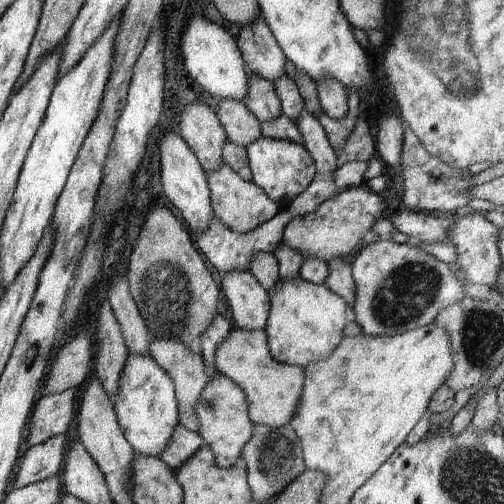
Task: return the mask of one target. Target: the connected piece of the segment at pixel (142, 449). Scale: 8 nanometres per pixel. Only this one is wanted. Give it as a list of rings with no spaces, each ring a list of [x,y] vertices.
[[[128,352],[113,398],[113,407],[126,440],[138,455],[158,457],[179,424],[175,386],[151,355]]]

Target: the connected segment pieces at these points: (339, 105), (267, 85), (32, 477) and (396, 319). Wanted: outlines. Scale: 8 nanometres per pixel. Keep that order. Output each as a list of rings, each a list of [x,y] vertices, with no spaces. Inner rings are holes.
[[[324,77],[321,81],[317,82],[317,93],[321,110],[330,118],[340,120],[346,116],[348,112],[348,97],[347,89],[344,85],[335,81],[335,78]]]
[[[249,73],[247,89],[248,92],[243,98],[243,103],[260,122],[270,120],[283,113],[272,81]]]
[[[61,434],[31,446],[20,460],[13,488],[19,489],[60,474],[68,444],[65,434]]]
[[[388,239],[370,243],[356,253],[356,259],[351,264],[351,273],[355,282],[355,299],[350,318],[360,324],[362,332],[366,335],[393,337],[422,327],[432,323],[436,314],[445,309],[445,306],[466,298],[463,279],[455,272],[453,266],[448,267],[445,262],[430,256],[416,246]]]

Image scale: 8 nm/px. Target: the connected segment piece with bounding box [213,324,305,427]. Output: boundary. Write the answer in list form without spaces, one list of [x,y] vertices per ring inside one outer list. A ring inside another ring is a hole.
[[[232,324],[228,336],[216,347],[215,370],[235,382],[244,393],[248,418],[254,425],[281,427],[289,424],[304,384],[305,368],[285,365],[272,358],[265,330],[246,330]]]

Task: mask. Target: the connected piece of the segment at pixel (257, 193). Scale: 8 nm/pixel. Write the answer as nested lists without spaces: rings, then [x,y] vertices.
[[[226,163],[205,175],[213,213],[234,232],[245,233],[260,226],[260,223],[270,220],[283,207],[274,202],[254,181],[246,182]]]

